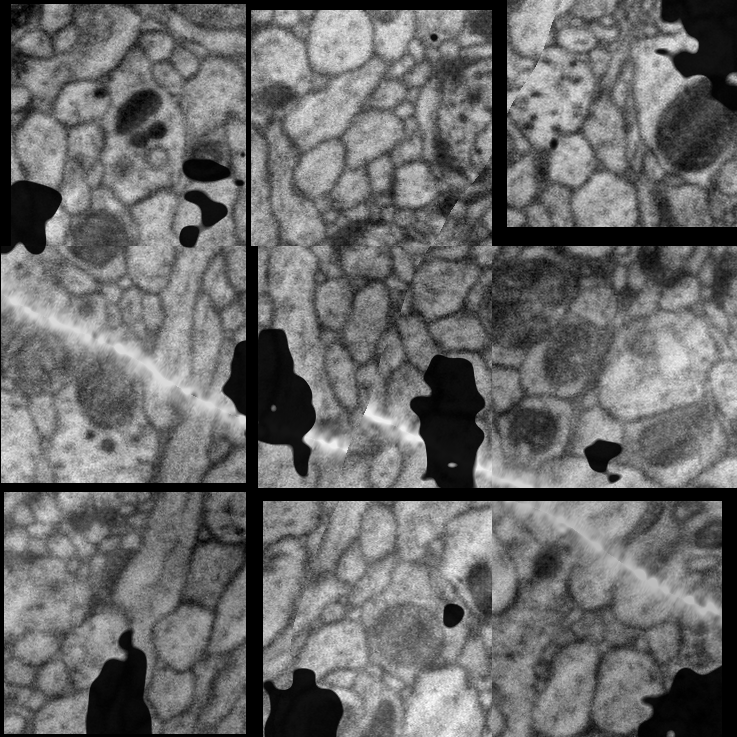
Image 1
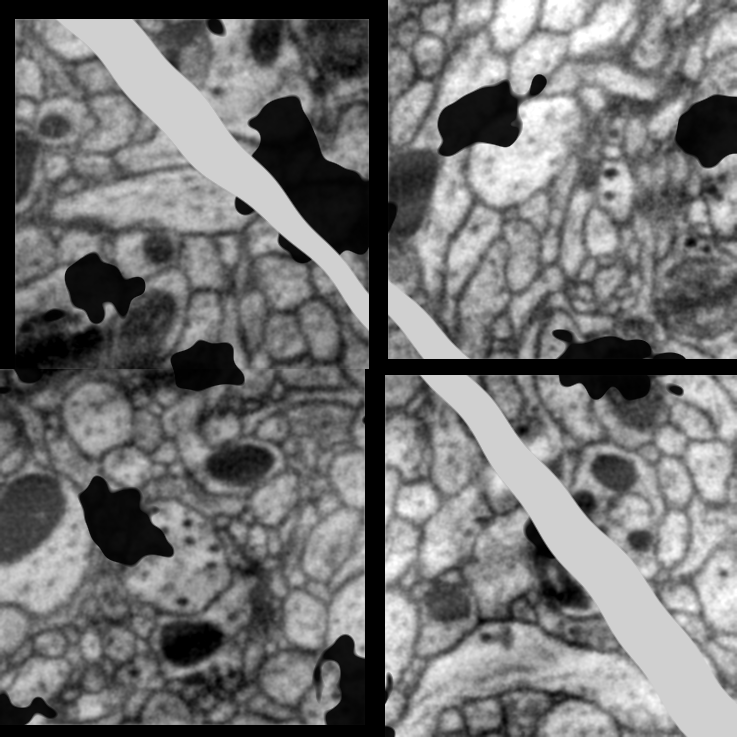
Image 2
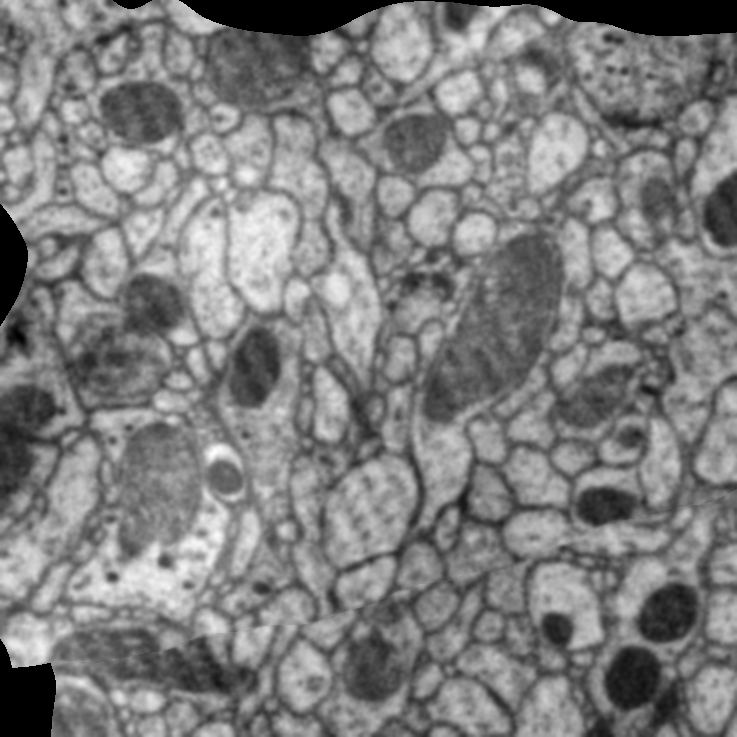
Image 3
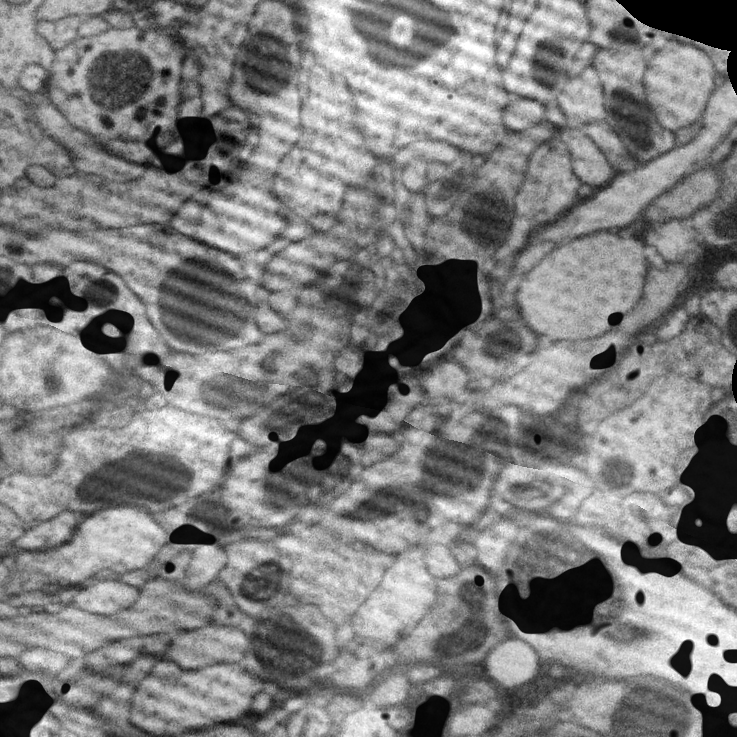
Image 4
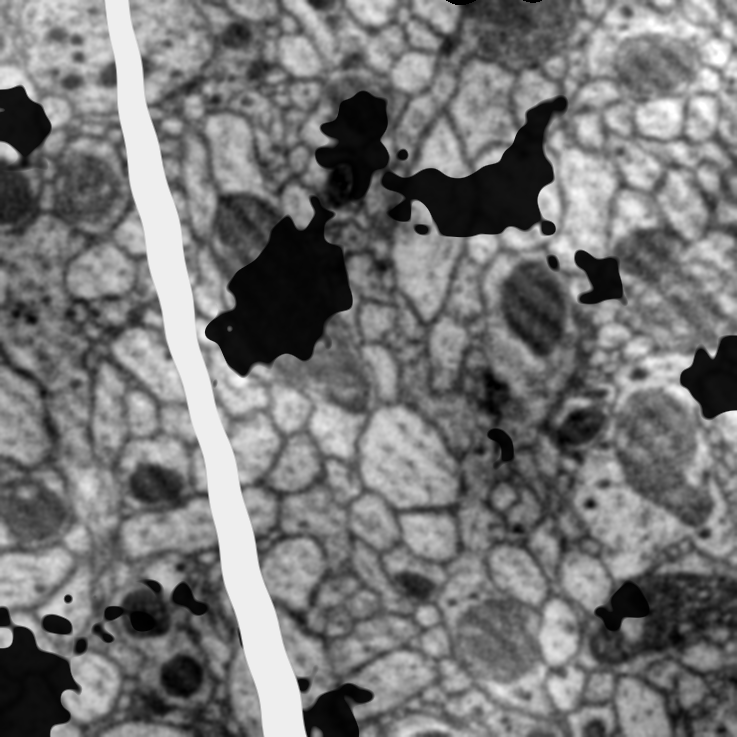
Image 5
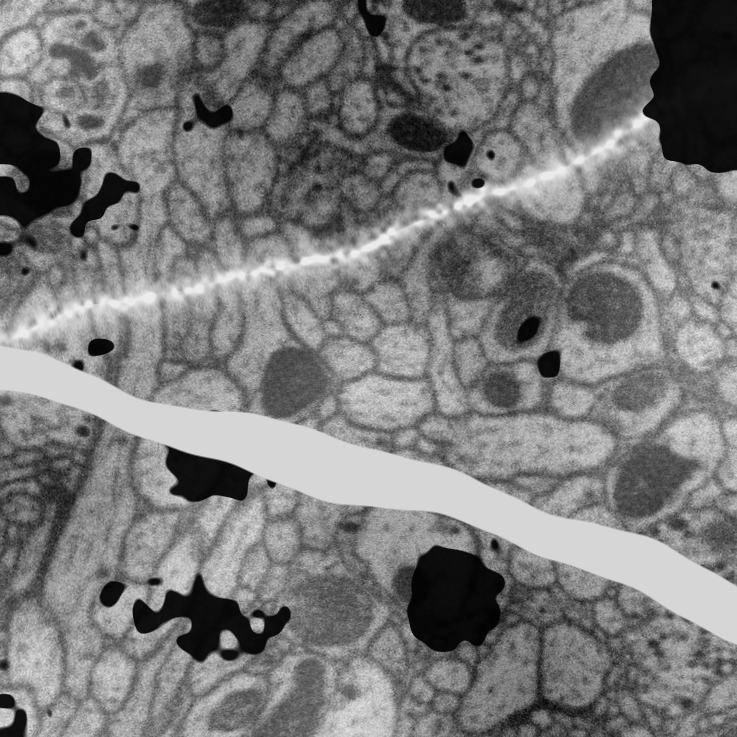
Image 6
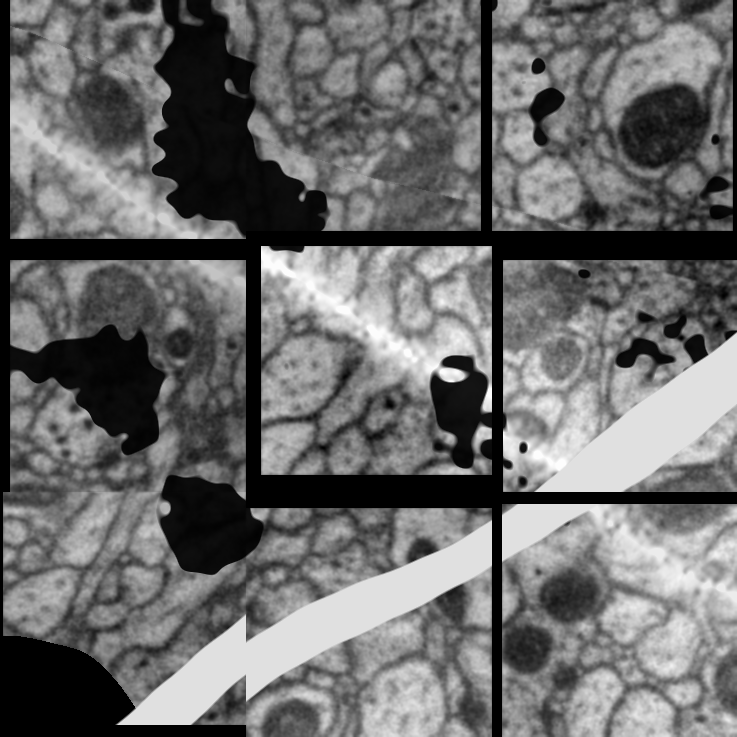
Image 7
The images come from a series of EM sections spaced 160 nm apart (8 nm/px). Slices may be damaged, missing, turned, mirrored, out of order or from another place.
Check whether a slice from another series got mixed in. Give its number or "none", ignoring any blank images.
4

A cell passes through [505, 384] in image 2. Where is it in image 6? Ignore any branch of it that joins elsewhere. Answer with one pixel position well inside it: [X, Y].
[186, 216]

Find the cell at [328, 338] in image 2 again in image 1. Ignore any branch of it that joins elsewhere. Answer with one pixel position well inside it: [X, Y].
[421, 349]

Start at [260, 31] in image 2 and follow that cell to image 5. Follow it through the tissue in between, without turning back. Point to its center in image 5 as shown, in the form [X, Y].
[292, 566]

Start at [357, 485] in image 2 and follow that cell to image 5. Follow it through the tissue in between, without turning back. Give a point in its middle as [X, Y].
[339, 179]

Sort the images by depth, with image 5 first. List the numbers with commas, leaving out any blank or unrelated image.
5, 3, 7, 1, 6, 2

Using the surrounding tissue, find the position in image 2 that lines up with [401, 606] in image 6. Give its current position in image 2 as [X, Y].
[275, 39]

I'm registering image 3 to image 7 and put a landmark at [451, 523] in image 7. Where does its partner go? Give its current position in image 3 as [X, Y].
[576, 597]

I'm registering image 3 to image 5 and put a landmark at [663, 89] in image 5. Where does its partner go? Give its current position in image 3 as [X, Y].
[128, 137]

